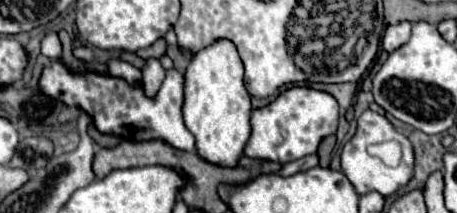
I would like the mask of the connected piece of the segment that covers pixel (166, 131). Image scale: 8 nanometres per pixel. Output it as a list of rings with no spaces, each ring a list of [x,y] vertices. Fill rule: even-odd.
[[[52,62],[44,68],[40,78],[40,90],[52,98],[60,98],[68,106],[80,106],[86,110],[100,132],[116,134],[126,140],[154,140],[160,138],[178,150],[194,152],[194,136],[188,132],[182,120],[184,104],[184,76],[178,70],[168,70],[166,80],[156,98],[146,98],[142,88],[134,88],[120,78],[100,74],[74,74],[64,64]]]

